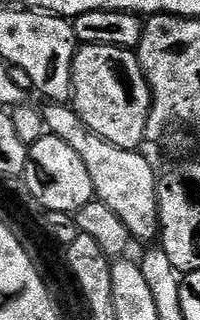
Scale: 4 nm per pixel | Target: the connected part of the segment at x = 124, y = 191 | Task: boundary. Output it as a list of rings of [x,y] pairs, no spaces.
[[[49,102],[44,105],[43,115],[48,135],[63,138],[79,158],[83,158],[83,166],[87,166],[87,174],[91,174],[91,186],[96,199],[102,200],[108,208],[123,218],[123,226],[132,234],[134,241],[154,239],[159,228],[157,219],[157,178],[153,172],[153,164],[144,156],[144,151],[119,150],[119,146],[111,146],[99,134],[87,130],[87,126],[79,118],[79,114],[65,102]]]

